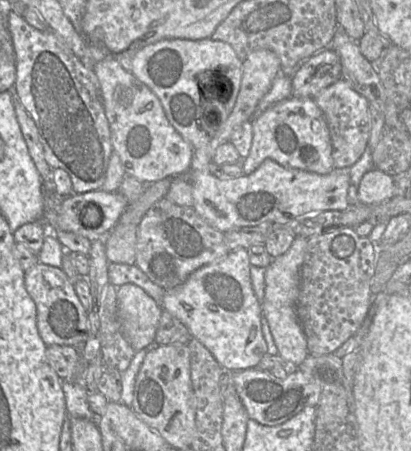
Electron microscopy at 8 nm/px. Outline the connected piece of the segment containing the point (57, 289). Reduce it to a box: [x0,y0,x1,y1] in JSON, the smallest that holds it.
[25,262,89,346]

